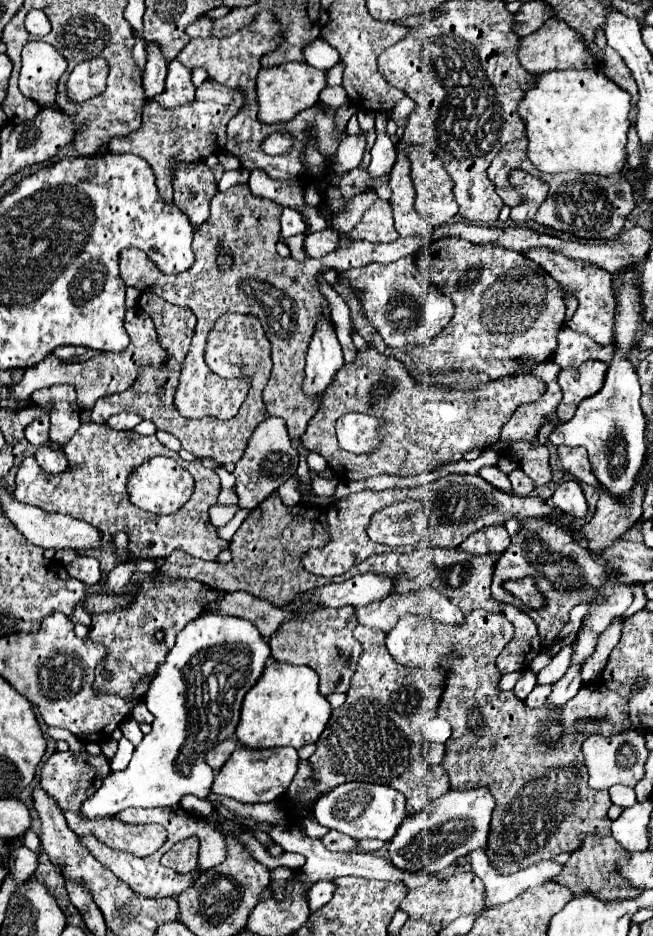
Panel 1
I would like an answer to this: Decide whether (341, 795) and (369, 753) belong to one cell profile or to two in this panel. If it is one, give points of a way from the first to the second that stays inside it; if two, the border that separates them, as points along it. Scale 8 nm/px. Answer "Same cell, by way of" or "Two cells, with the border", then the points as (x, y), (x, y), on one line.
Two cells, with the border (328, 791), (346, 782), (379, 782), (381, 785), (395, 788), (405, 796), (407, 815)

